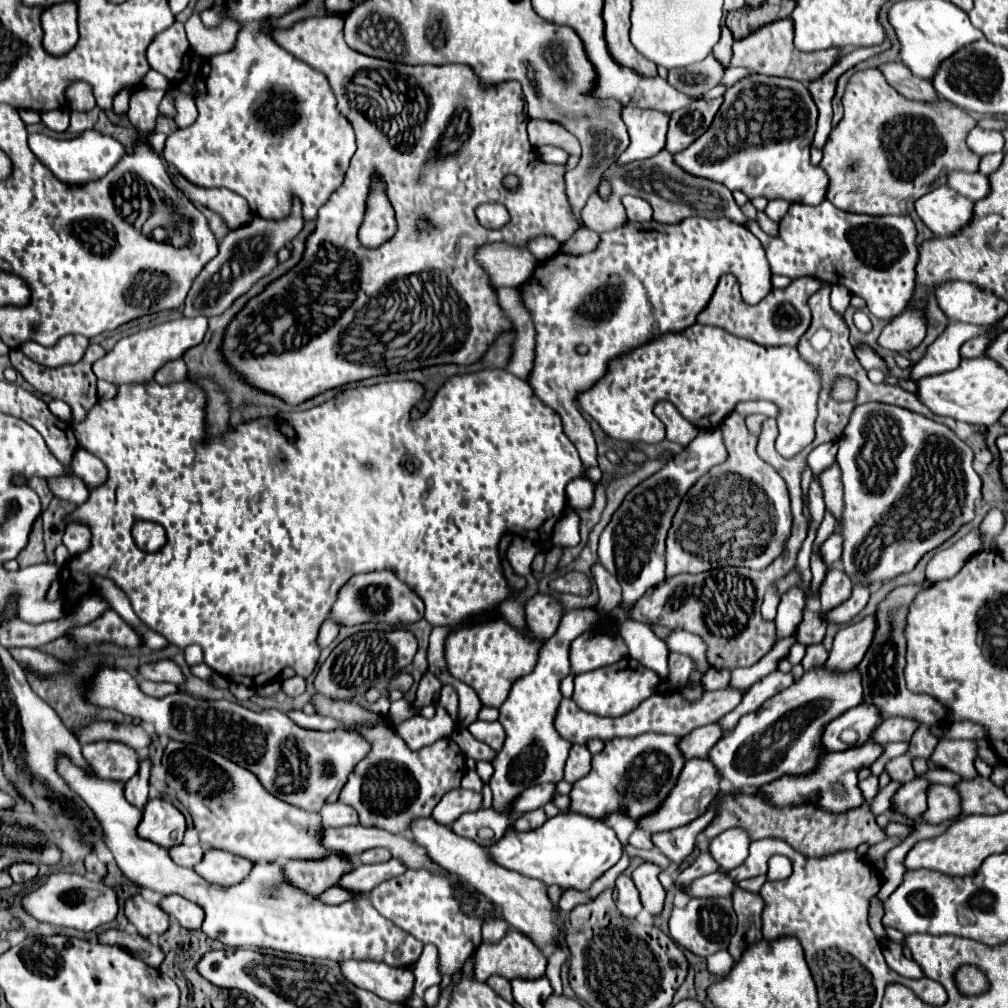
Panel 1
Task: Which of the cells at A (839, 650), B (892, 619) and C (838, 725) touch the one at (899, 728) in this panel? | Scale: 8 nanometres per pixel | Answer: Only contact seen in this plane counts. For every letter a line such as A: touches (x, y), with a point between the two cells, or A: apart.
A: apart
B: touches (904, 717)
C: touches (874, 729)

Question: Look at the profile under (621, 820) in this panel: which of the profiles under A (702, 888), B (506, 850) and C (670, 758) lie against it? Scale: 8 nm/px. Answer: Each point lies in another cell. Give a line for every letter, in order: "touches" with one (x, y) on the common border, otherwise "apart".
A: apart
B: touches (612, 829)
C: touches (624, 813)

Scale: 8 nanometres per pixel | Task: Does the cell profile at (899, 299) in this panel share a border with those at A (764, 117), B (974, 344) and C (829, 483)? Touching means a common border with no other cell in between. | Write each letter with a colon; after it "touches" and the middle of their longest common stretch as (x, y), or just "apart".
A: touches (807, 203)
B: apart
C: apart

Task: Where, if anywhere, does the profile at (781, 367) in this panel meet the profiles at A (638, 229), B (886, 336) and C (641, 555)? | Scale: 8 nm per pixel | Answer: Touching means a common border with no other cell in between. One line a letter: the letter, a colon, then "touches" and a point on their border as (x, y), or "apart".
A: touches (623, 354)
B: apart
C: touches (709, 428)

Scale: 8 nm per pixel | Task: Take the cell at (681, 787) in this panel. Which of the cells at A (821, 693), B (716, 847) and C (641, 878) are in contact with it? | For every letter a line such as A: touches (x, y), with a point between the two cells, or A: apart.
A: touches (714, 767)
B: apart
C: apart

